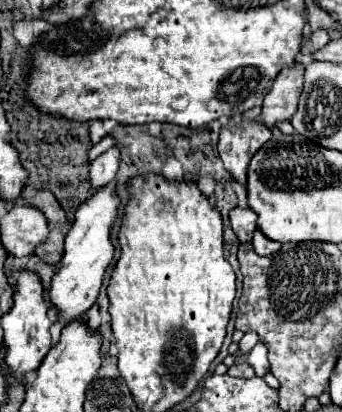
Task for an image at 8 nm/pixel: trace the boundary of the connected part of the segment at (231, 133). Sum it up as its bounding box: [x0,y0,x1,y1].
[218,119,272,185]

